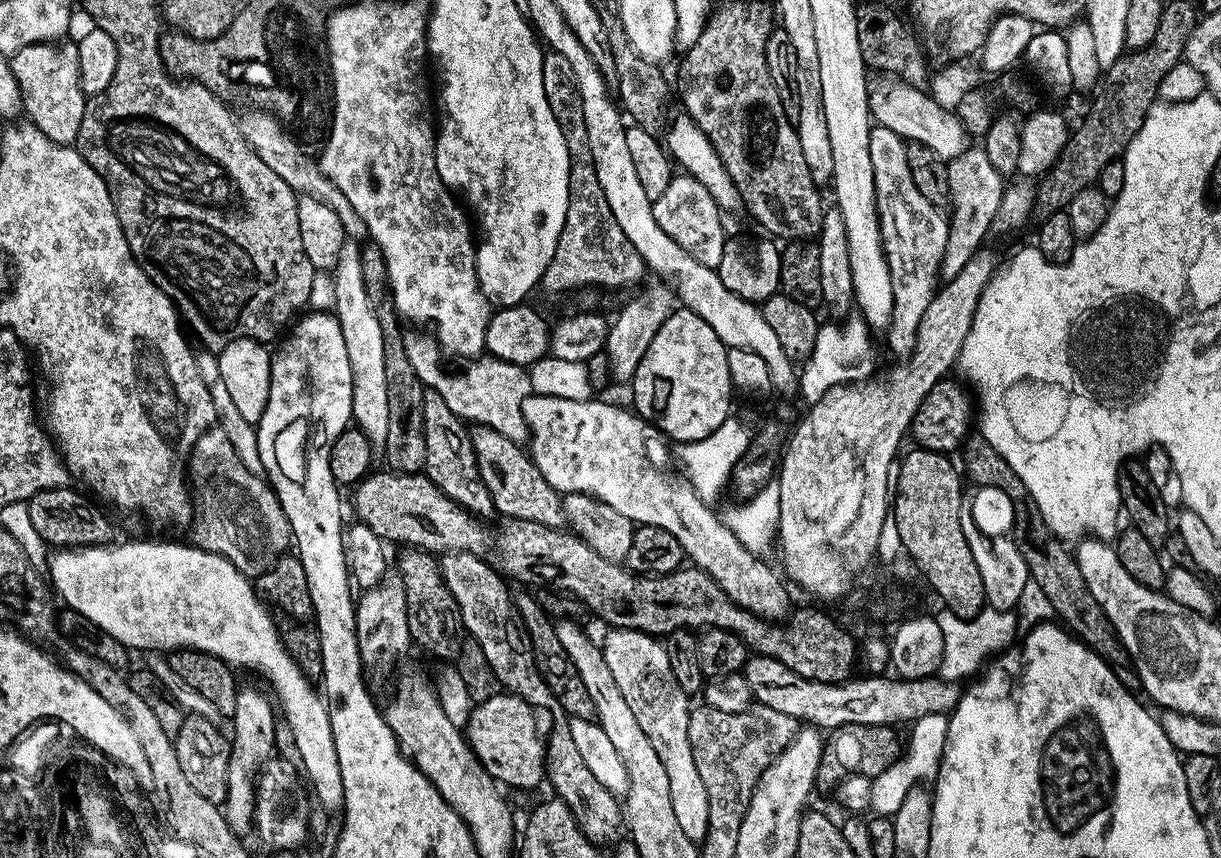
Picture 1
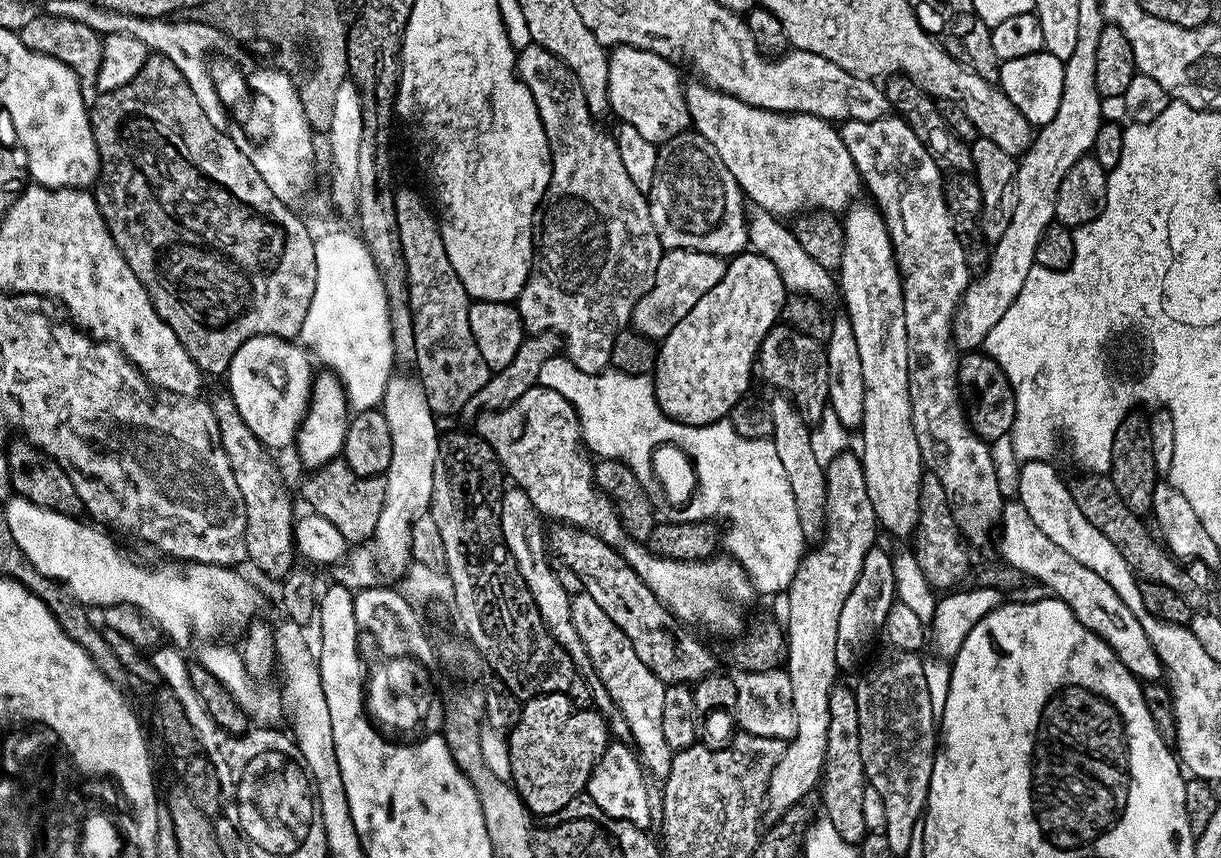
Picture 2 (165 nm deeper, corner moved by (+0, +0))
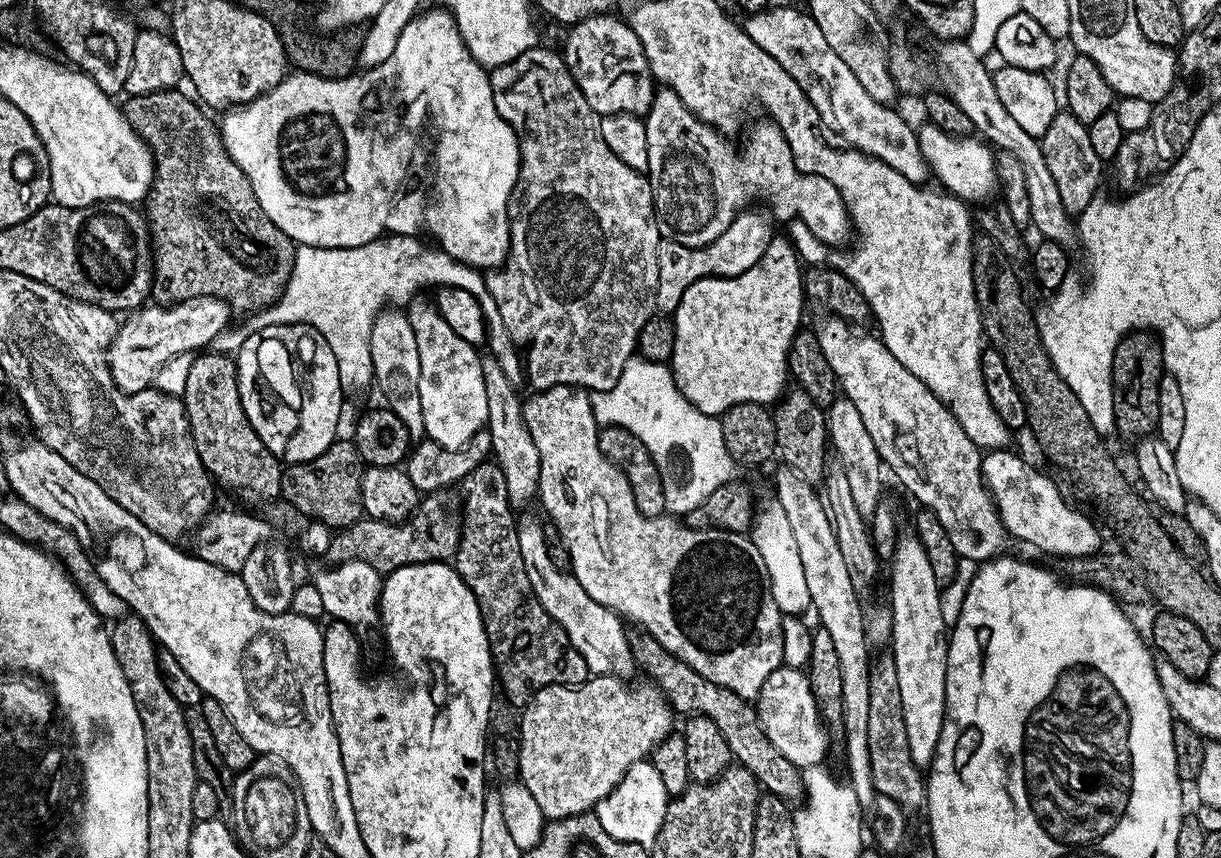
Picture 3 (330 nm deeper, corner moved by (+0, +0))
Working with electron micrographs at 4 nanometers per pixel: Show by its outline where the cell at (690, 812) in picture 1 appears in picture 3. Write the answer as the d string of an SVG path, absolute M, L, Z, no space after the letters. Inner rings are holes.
M540 522L523 524L521 523L518 528L520 553L522 562L526 566L526 574L530 578L530 586L534 590L538 602L542 602L542 606L560 623L562 630L566 630L570 642L578 650L578 654L582 654L592 676L628 678L632 668L634 672L637 667L637 662L628 645L629 633L624 632L623 626L625 627L625 625L622 623L621 617L611 612L606 606L594 602L594 598L590 598L590 594L586 594L586 590L582 590L582 586L575 578L555 580L551 576L551 574L553 575L553 566L544 541L544 524Z

